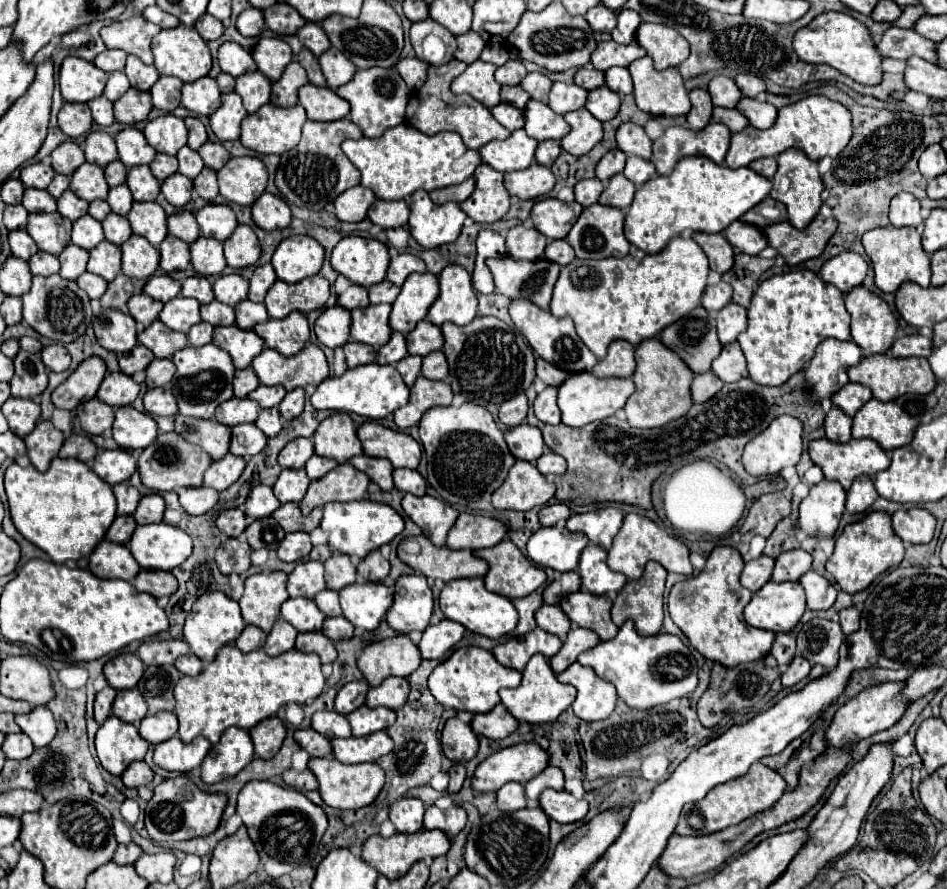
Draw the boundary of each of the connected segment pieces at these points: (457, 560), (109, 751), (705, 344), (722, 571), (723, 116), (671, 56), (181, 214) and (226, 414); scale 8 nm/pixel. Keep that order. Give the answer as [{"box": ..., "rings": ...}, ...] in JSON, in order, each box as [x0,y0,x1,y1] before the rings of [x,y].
[{"box":[399,535,489,583],"rings":[[[425,535],[405,538],[401,542],[401,547],[405,553],[399,549],[399,559],[429,579],[441,579],[447,583],[447,581],[459,579],[459,577],[485,577],[485,573],[489,569],[487,561],[475,557],[469,549],[455,551],[449,547],[435,547]]]},{"box":[95,715,149,775],"rings":[[[111,715],[95,735],[99,763],[113,775],[121,775],[129,763],[143,759],[149,743],[141,739],[135,725]]]},{"box":[661,307,721,373],"rings":[[[703,307],[693,309],[687,317],[663,329],[661,341],[675,351],[693,373],[709,371],[713,359],[721,353],[721,343],[715,333],[715,315]]]},{"box":[669,547,775,669],"rings":[[[715,547],[705,569],[697,577],[689,577],[673,585],[669,593],[669,615],[689,639],[691,647],[697,649],[705,659],[721,663],[727,669],[737,667],[739,663],[763,659],[769,655],[775,641],[775,633],[763,633],[761,629],[753,629],[751,633],[743,621],[743,609],[753,595],[739,583],[743,565],[743,557],[737,549]]]},{"box":[713,107,749,133],"rings":[[[723,107],[713,109],[713,121],[727,125],[731,129],[731,133],[739,133],[749,125],[747,117],[743,117],[737,109],[723,109]]]},{"box":[635,23,689,71],"rings":[[[641,23],[635,41],[653,59],[657,71],[677,67],[689,55],[689,43],[675,29],[655,23]]]},{"box":[167,211,199,243],"rings":[[[177,211],[167,219],[167,229],[171,235],[185,243],[193,243],[199,239],[199,225],[195,221],[195,215],[191,211]]]},{"box":[215,399,259,427],"rings":[[[229,399],[225,403],[221,403],[217,407],[217,413],[215,413],[215,419],[223,425],[229,425],[229,427],[235,427],[235,425],[241,425],[241,423],[253,423],[259,415],[259,405],[251,399]]]}]

